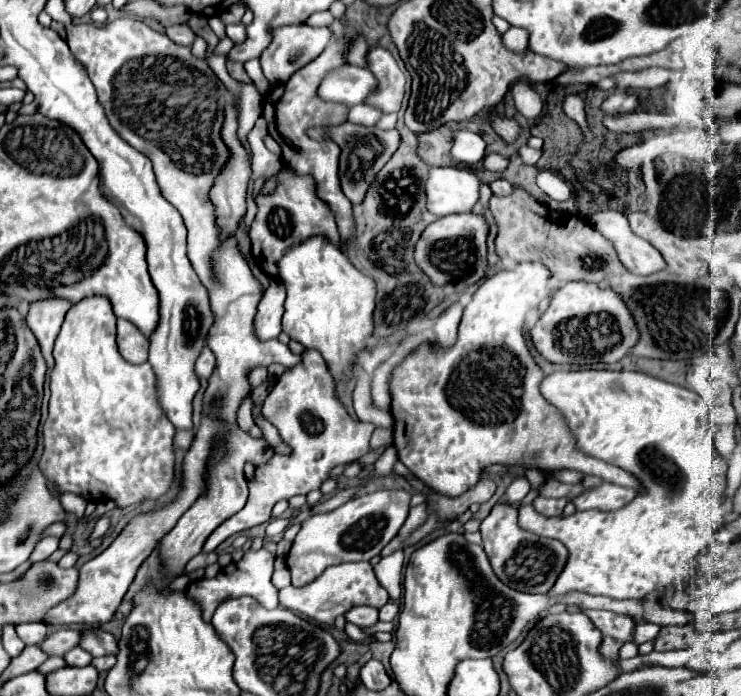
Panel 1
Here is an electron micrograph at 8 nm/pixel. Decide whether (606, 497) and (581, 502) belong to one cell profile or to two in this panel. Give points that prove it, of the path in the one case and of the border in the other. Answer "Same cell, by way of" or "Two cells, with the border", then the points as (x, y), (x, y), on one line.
Same cell, by way of (587, 504)

